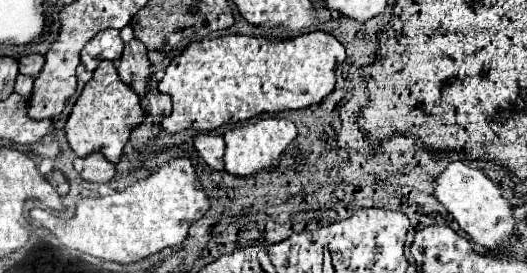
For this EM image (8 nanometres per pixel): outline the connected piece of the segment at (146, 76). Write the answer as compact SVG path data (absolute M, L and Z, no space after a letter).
M133 39L127 47L125 53L121 55L121 61L117 63L117 71L121 81L125 81L139 97L147 93L147 83L153 75L151 63L147 59L147 49L141 45L141 41Z

